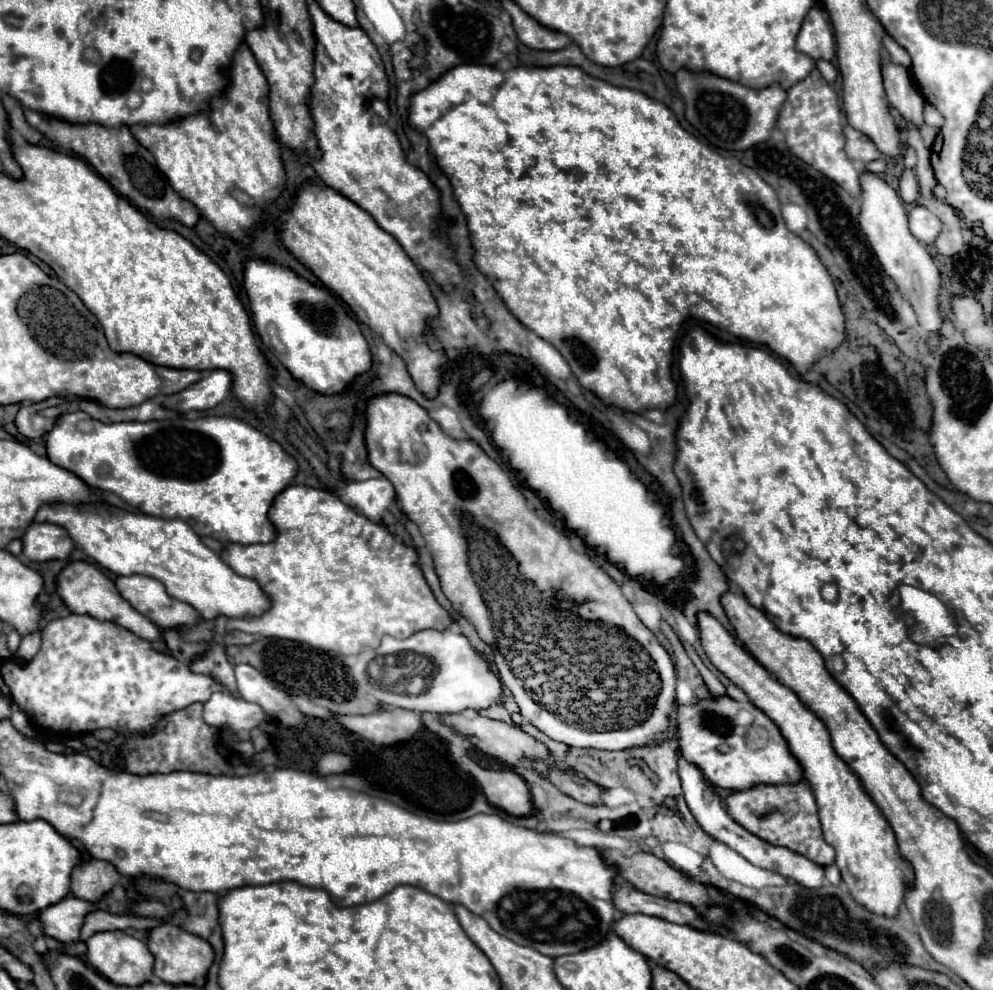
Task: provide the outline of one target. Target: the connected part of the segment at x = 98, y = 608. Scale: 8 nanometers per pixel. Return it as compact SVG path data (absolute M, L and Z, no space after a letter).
M72 561L72 563L68 563L62 569L62 573L58 575L58 579L56 579L56 591L58 591L60 599L64 601L64 605L72 613L90 615L90 617L94 617L98 621L112 621L116 625L122 625L128 631L132 631L134 635L138 635L144 641L148 641L156 651L166 653L166 647L162 647L162 639L160 639L162 631L158 629L158 625L154 625L142 613L134 611L134 607L130 607L130 603L120 595L118 587L102 571L98 571L96 565L86 563L86 561Z

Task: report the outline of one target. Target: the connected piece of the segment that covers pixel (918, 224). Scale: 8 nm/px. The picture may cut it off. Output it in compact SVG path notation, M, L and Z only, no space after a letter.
M922 205L912 207L912 211L908 213L908 221L910 221L912 235L926 245L932 245L942 231L942 221Z

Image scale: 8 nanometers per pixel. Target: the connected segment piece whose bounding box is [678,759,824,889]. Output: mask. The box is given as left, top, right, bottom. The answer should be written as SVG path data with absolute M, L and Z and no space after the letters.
M680 759L680 761L678 761L678 767L680 767L678 771L680 771L680 779L682 779L684 799L686 799L688 807L690 807L690 811L692 811L694 819L698 821L698 825L700 825L708 835L720 839L722 843L726 843L728 847L732 847L734 851L738 851L738 853L740 853L746 861L750 861L752 865L756 865L756 867L760 867L760 869L766 869L766 871L774 871L774 873L778 873L778 875L782 875L782 877L786 877L786 879L792 879L794 883L806 887L806 889L820 889L820 887L824 885L824 869L822 869L820 865L812 863L810 859L806 859L806 857L802 857L802 855L798 855L798 853L794 853L794 851L790 851L788 847L776 847L776 845L766 843L764 839L752 835L750 831L746 831L742 825L738 825L738 823L728 815L728 811L722 807L722 801L720 801L720 797L716 795L714 787L702 777L702 773L700 773L694 765L690 765L690 763L686 763L684 759Z

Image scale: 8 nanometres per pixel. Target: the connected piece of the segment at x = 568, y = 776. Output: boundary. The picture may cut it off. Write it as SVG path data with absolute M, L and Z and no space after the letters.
M572 769L566 771L550 771L550 775L544 775L546 779L550 779L562 793L570 795L572 799L586 803L586 805L602 805L602 787L598 787L596 783L590 783L586 777L576 775L576 773L568 773Z

